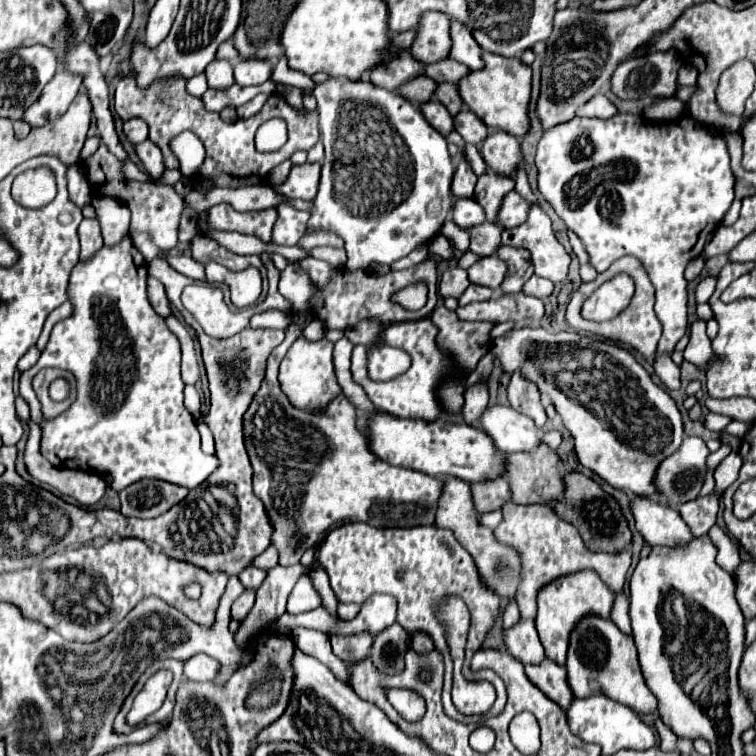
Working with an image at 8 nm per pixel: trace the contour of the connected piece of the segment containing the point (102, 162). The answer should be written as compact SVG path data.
M103 142L99 146L99 150L95 152L95 156L91 156L89 162L79 162L79 166L83 168L87 180L91 182L93 188L95 188L95 178L101 178L101 184L97 186L99 194L117 198L117 200L125 202L129 206L129 210L133 210L133 242L147 262L153 260L155 256L159 256L161 252L171 250L177 244L177 232L179 232L177 226L179 226L181 210L183 210L183 196L177 194L177 190L173 190L173 186L143 184L143 182L127 180L121 172L119 160L107 150L107 146Z

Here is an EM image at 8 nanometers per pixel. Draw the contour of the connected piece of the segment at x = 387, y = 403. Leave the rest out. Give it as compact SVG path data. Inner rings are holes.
M421 318L421 320L415 320L415 322L397 322L397 324L391 324L385 332L383 332L383 344L387 346L393 346L393 348L401 348L405 350L409 356L411 356L411 368L399 378L399 380L391 380L391 382L377 382L377 380L371 380L365 366L367 366L367 352L369 348L359 344L353 348L353 356L351 356L351 374L353 374L353 380L363 386L363 390L367 392L369 400L393 414L393 416L401 416L401 418L423 418L423 420L435 420L437 416L441 416L441 408L439 408L439 402L437 402L437 396L435 396L435 386L441 382L441 378L449 372L451 368L451 362L449 362L449 356L443 354L437 344L435 344L435 336L437 336L437 328L433 326L433 322L429 318Z

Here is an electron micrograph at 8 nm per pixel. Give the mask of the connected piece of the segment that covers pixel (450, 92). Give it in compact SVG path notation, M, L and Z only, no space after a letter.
M443 82L443 84L437 86L435 98L451 112L451 116L455 116L461 110L461 106L463 106L461 96L459 96L459 106L457 106L457 86L455 84L449 84L449 82Z

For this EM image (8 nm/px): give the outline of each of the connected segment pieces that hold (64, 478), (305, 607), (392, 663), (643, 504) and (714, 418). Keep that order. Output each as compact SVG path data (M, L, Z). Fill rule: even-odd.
M30 420L28 422L28 429L25 452L23 452L23 460L25 460L27 472L29 472L37 482L41 482L43 486L47 486L53 494L57 494L57 496L71 496L71 498L75 498L75 500L77 500L81 506L85 506L85 508L95 506L95 502L99 502L99 500L105 496L103 478L101 478L99 474L93 474L93 472L83 472L83 470L69 470L69 468L55 468L55 466L51 466L51 464L41 456L41 452L39 452L41 438L39 426Z
M303 574L303 576L297 580L297 584L295 584L295 588L291 590L291 594L289 594L287 612L289 612L289 614L303 614L303 612L315 610L315 608L319 608L319 606L323 606L321 596L319 596L319 592L315 590L313 580L311 580L307 574Z
M393 624L391 628L385 628L381 634L377 634L369 650L369 658L373 660L377 672L387 676L401 674L405 668L403 658L407 652L407 642L409 634L399 624Z
M631 496L629 498L631 514L635 518L637 532L649 542L651 546L679 546L687 544L693 536L685 522L681 520L679 512L671 506L663 506L657 498L645 496Z
M709 412L707 418L705 418L705 426L707 426L709 430L713 430L713 432L721 432L723 426L727 426L729 422L731 422L731 418L721 416L721 414L713 414L713 412Z

